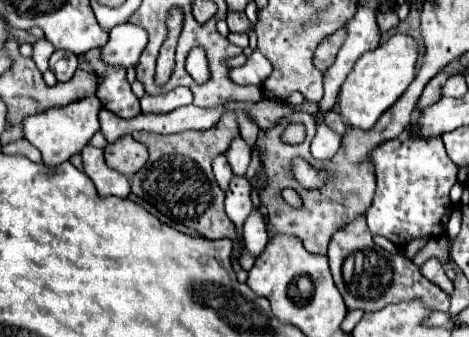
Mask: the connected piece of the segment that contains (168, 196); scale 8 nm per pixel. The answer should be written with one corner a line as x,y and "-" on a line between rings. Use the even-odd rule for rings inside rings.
232,111
224,113
220,121
206,131
186,131
176,135
134,131
132,137
148,147
150,157
146,165
132,177
132,193
206,239
230,237
234,245
238,245
236,229
224,213
224,191
218,187
210,167
212,159
224,153
238,133
238,119

